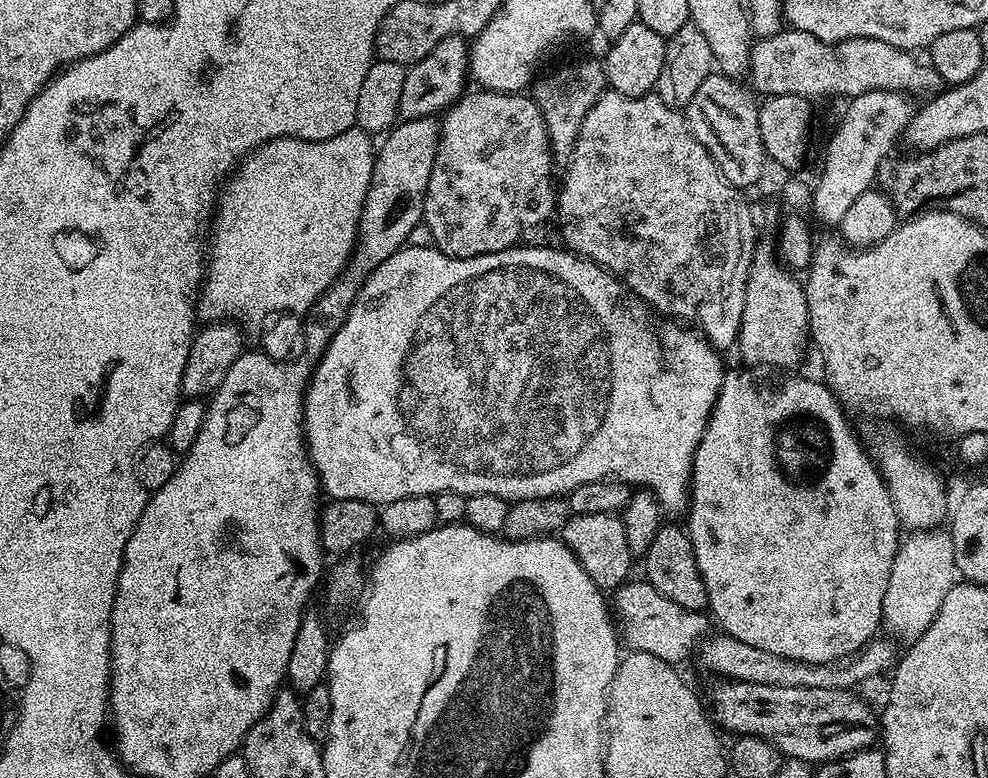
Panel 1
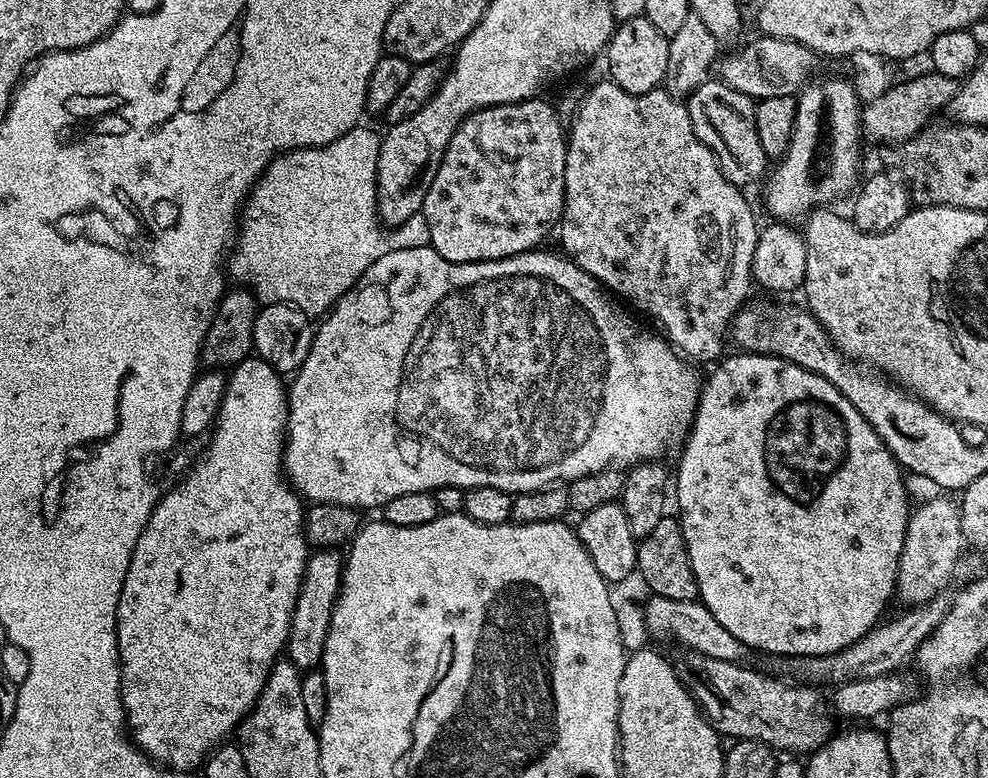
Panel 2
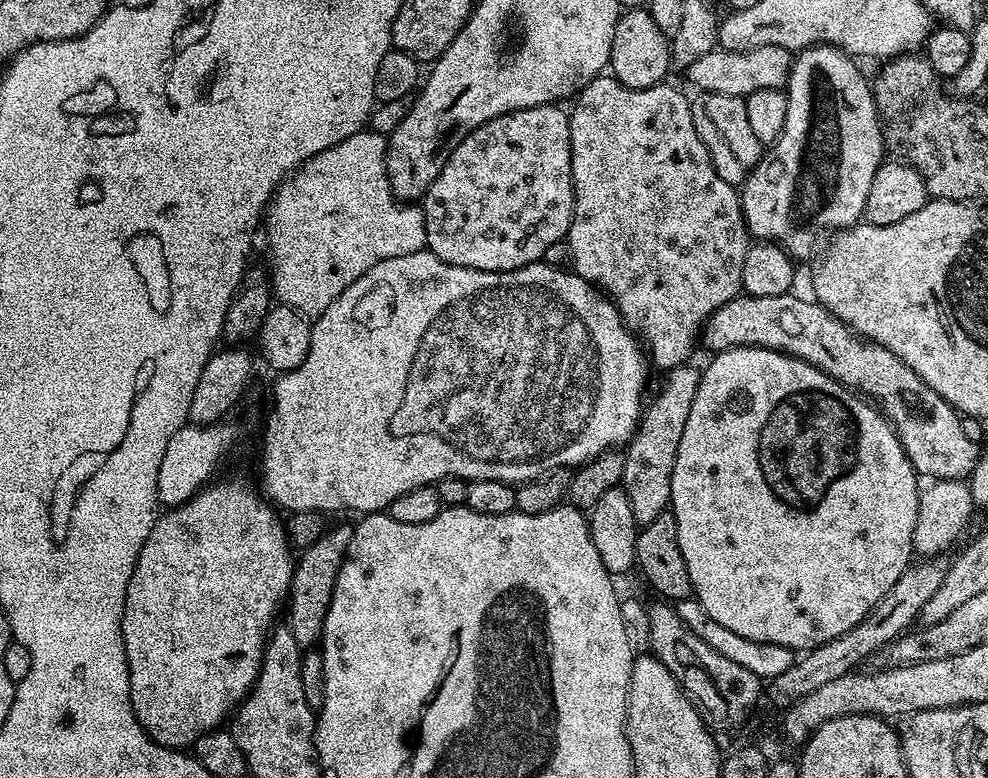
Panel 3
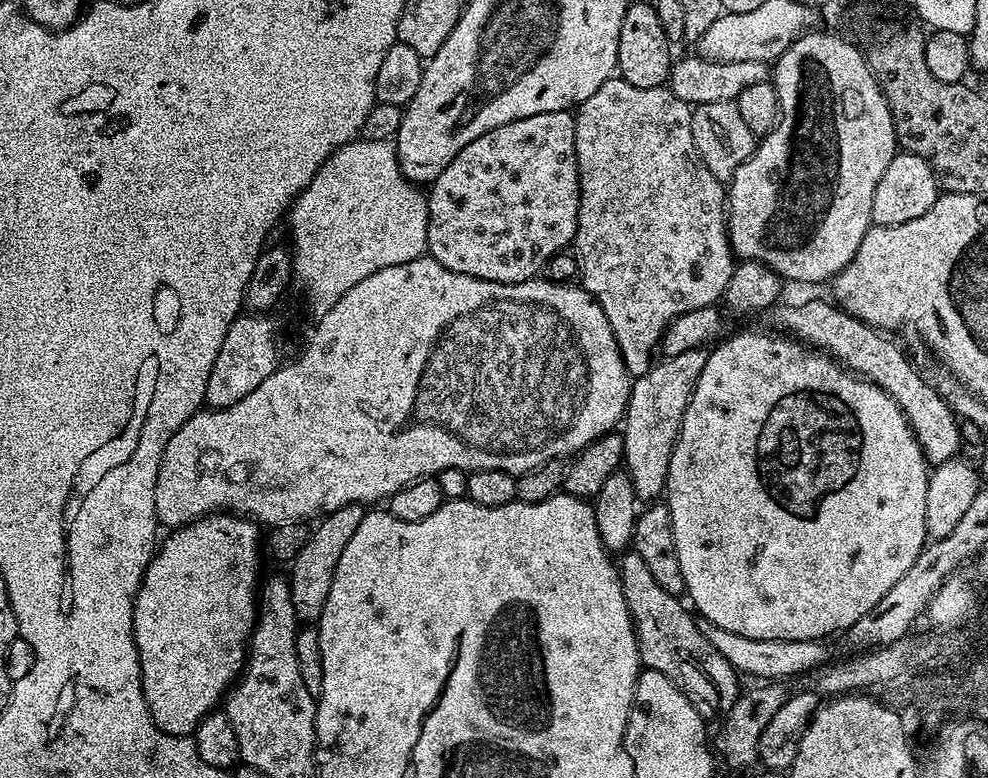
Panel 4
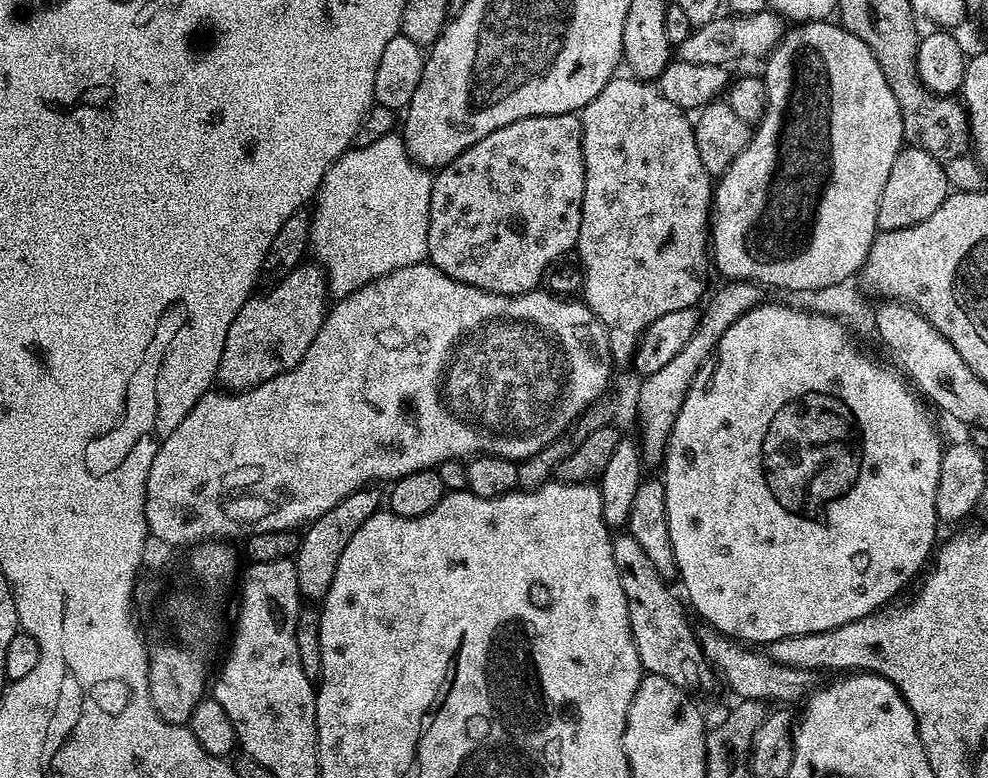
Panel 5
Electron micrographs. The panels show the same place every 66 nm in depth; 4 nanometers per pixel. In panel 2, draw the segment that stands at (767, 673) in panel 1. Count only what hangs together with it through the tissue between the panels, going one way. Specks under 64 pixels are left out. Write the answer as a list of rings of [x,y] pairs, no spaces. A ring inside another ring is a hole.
[[[941,594],[933,600],[907,609],[905,616],[897,620],[879,623],[858,642],[854,642],[849,648],[830,656],[788,656],[780,661],[780,668],[790,676],[802,676],[810,682],[826,682],[828,686],[835,686],[846,681],[861,680],[868,677],[882,677],[893,675],[902,664],[911,661],[920,648],[920,644],[933,630],[946,618],[946,614],[952,605],[952,596]]]

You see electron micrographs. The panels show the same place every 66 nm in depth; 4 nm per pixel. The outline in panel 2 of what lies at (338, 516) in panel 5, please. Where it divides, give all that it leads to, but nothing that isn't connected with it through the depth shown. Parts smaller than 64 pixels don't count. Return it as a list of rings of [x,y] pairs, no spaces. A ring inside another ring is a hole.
[[[337,549],[316,550],[309,555],[308,565],[302,574],[302,586],[294,602],[294,614],[288,631],[286,659],[296,668],[316,670],[321,667],[332,611],[340,594],[340,578],[343,570],[344,556]]]

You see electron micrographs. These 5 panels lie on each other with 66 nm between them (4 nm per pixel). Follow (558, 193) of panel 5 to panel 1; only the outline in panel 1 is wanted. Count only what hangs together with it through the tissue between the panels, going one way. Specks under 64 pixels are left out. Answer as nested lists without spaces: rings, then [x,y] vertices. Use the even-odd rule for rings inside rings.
[[[469,91],[461,96],[439,121],[440,141],[424,199],[422,224],[427,235],[432,235],[431,243],[447,256],[458,258],[474,258],[513,247],[523,232],[538,227],[548,215],[551,217],[558,203],[558,184],[552,181],[552,147],[542,110],[528,94],[476,91],[480,92]]]

